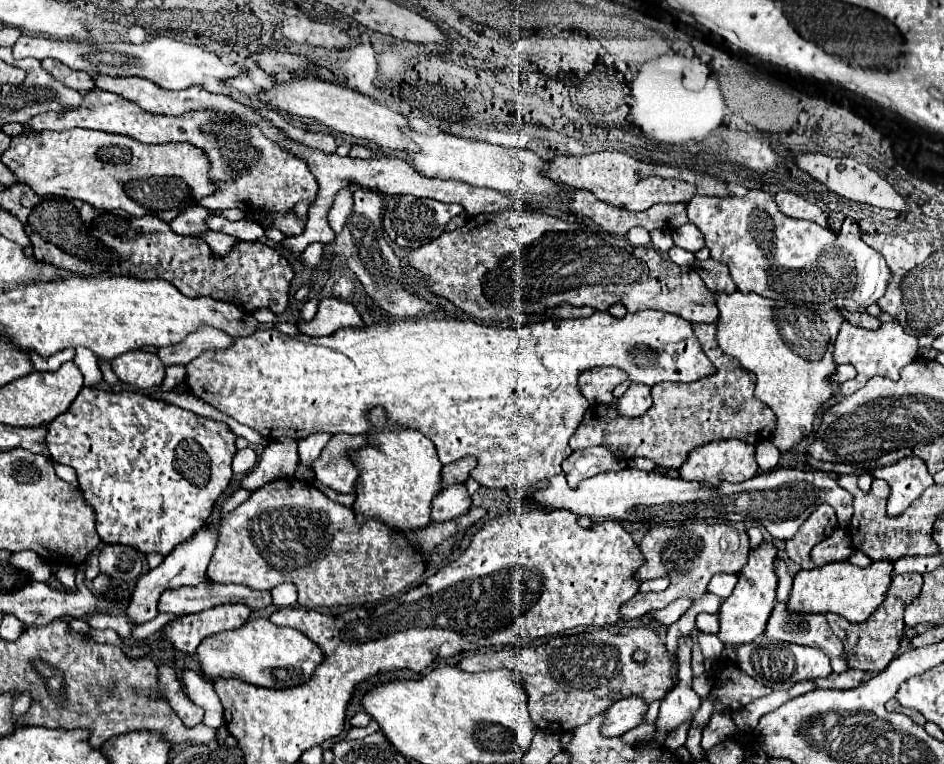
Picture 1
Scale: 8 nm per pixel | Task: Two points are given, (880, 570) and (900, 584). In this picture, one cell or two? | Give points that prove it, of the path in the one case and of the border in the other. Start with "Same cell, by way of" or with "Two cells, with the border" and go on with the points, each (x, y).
Two cells, with the border (825, 615), (830, 612), (836, 613), (851, 623), (866, 621), (884, 601), (891, 577), (894, 574)

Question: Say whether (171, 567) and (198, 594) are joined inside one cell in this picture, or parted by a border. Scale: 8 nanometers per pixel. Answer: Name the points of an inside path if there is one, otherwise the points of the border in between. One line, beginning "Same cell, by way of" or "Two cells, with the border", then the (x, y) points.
Two cells, with the border (160, 614), (158, 602), (163, 591), (182, 586), (198, 585), (200, 582), (207, 581), (208, 578)

